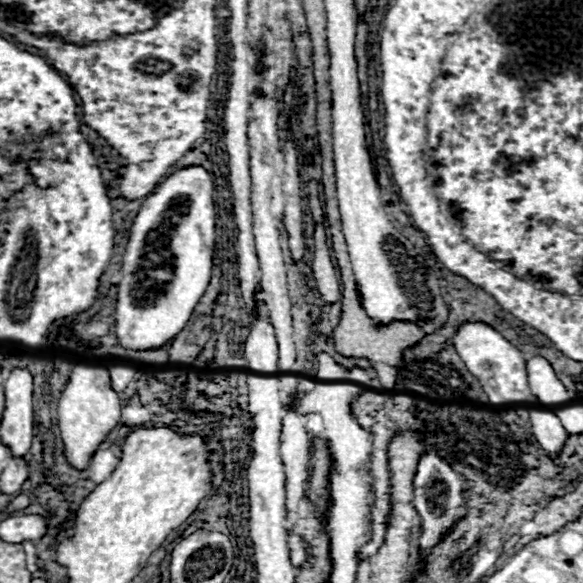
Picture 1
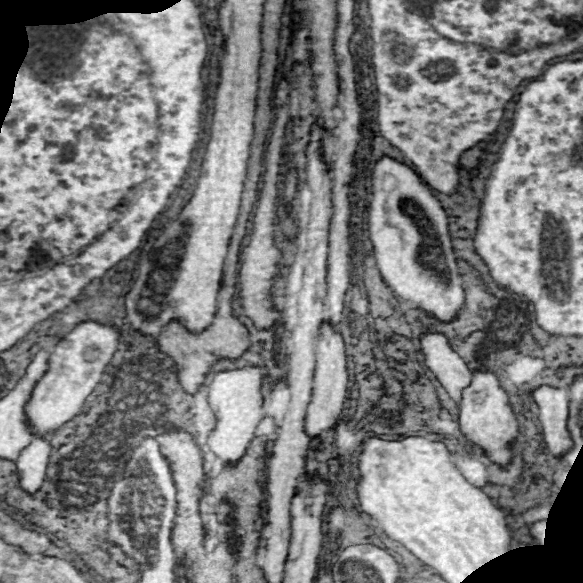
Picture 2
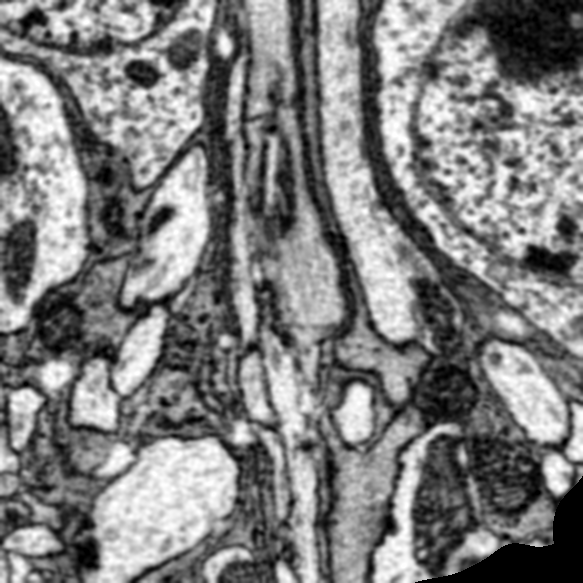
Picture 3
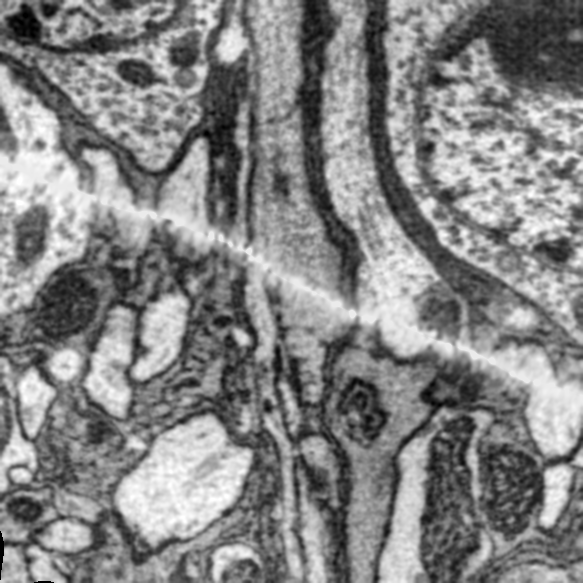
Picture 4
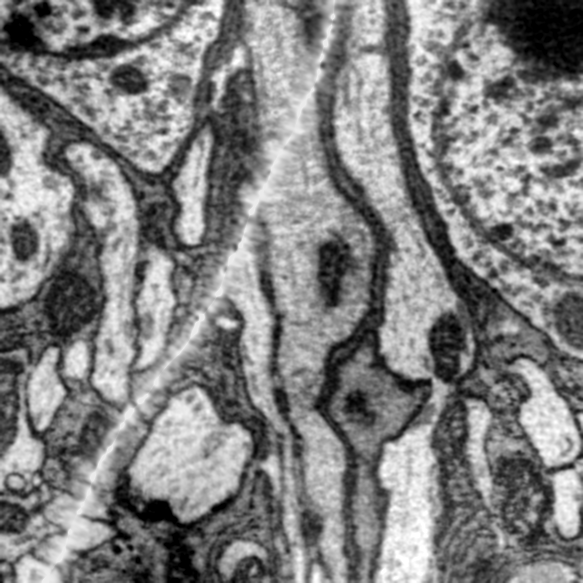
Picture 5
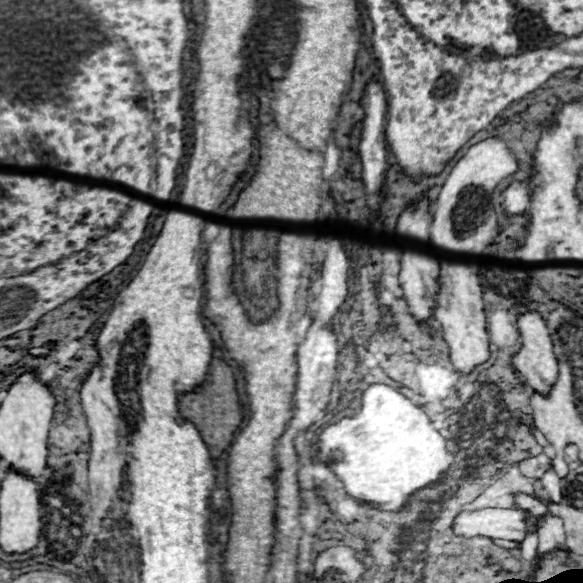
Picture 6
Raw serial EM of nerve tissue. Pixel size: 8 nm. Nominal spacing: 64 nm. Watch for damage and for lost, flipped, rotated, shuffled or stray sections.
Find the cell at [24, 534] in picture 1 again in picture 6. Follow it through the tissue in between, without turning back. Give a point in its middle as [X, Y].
[511, 525]

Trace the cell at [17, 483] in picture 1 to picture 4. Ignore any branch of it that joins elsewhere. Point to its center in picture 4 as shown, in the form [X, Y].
[20, 476]

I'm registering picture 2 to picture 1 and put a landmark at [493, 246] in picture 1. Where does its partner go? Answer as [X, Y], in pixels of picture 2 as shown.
[88, 229]

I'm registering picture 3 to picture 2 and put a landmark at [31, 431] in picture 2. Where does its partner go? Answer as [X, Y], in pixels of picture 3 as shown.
[556, 431]

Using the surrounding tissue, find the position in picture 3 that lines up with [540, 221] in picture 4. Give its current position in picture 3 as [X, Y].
[533, 229]

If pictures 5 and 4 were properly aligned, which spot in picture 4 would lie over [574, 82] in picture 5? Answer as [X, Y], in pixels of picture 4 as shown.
[558, 97]

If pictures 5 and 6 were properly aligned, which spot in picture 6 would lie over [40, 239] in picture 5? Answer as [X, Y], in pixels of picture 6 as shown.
[532, 248]

